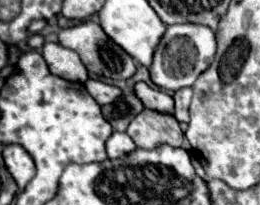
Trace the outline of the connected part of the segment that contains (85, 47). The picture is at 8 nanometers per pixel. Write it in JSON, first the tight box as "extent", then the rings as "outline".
{"extent":[58,21,136,79],"outline":[[[94,21],[64,27],[60,29],[58,39],[62,45],[74,49],[84,67],[96,77],[130,79],[136,73],[136,61]]]}

